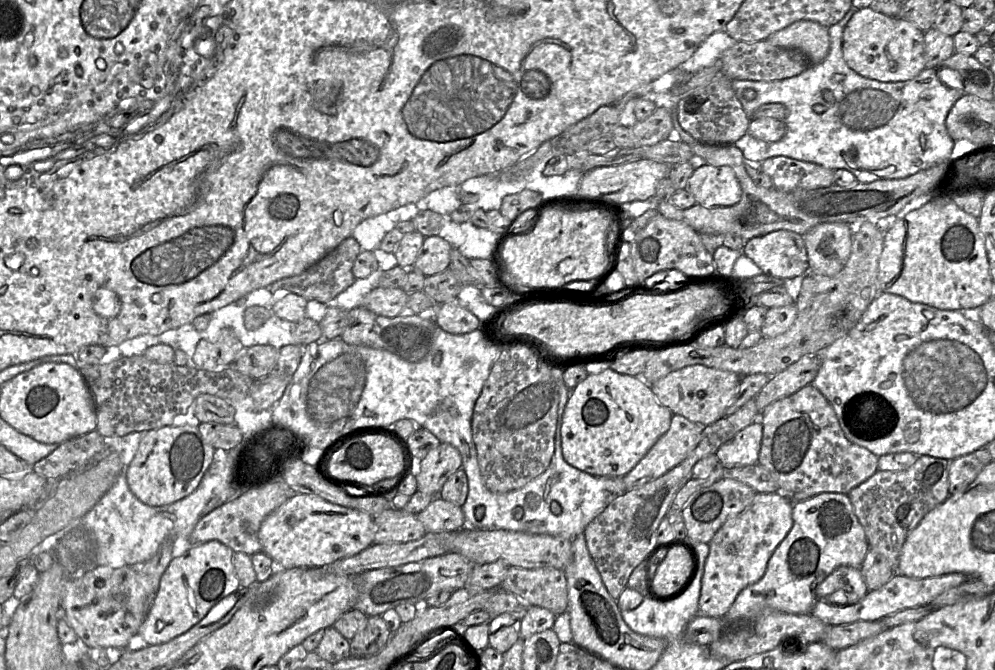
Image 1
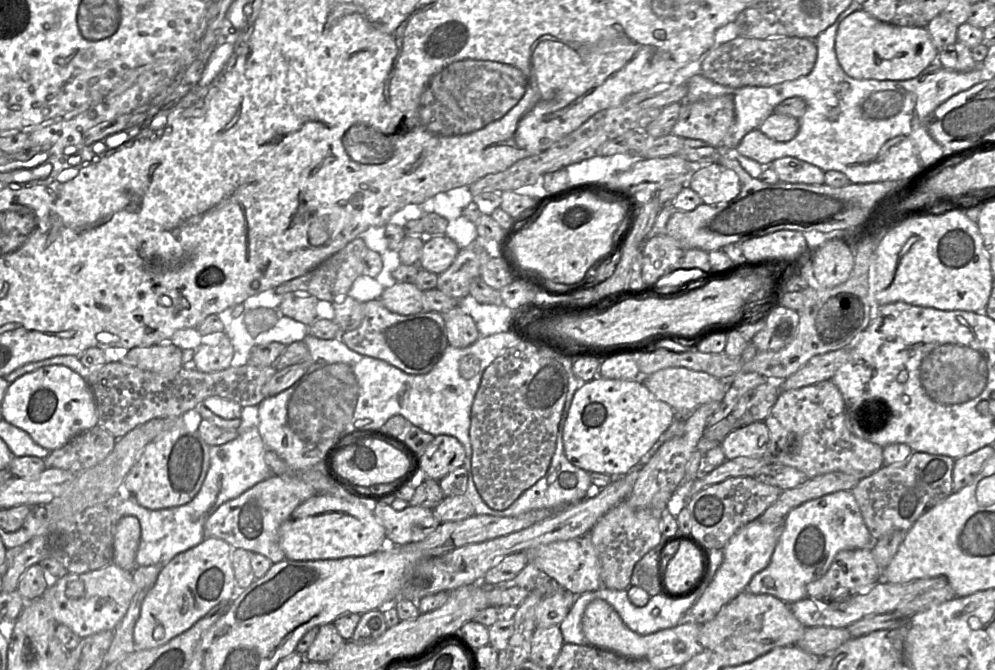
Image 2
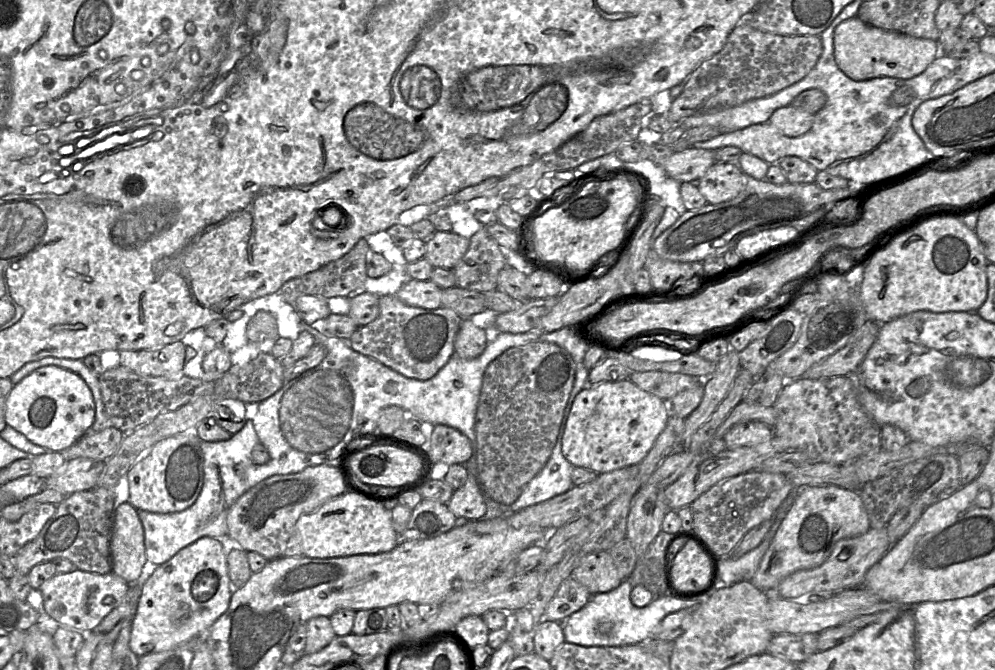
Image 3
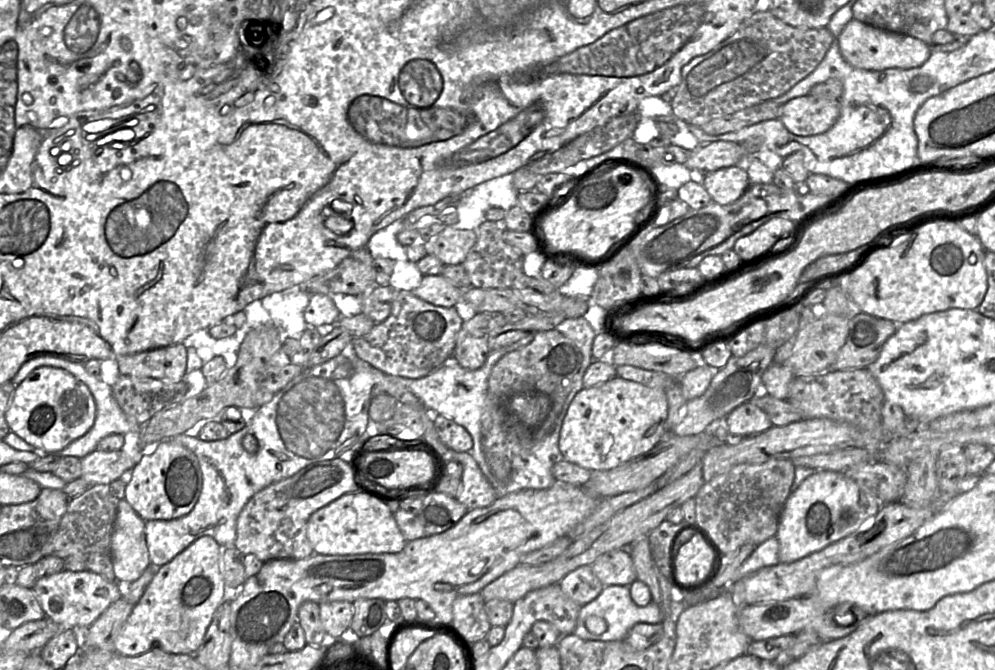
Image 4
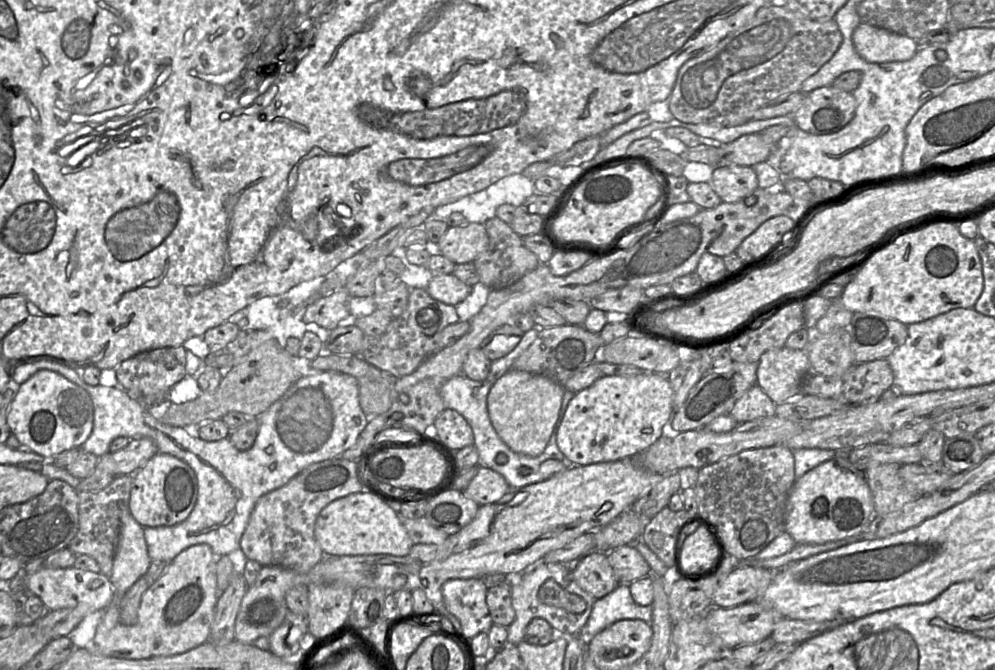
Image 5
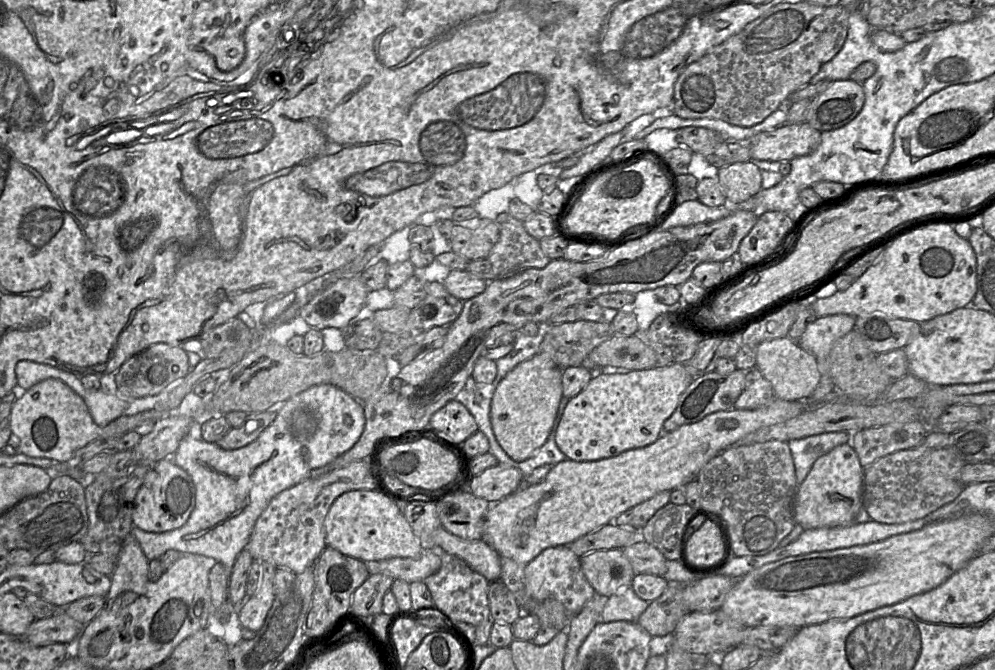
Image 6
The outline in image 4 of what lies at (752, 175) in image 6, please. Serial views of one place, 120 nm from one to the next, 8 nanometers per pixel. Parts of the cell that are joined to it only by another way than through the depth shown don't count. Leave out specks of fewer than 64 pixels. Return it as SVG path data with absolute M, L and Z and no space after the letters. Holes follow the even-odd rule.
M745 163L706 173L703 184L712 201L720 205L735 202L750 185Z

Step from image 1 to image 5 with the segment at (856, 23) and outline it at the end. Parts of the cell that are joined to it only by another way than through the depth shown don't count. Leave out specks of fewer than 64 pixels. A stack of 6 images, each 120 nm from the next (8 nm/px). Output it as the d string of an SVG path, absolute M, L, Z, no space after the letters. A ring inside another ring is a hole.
M863 22L854 30L852 40L856 52L871 63L907 61L919 49L912 38Z

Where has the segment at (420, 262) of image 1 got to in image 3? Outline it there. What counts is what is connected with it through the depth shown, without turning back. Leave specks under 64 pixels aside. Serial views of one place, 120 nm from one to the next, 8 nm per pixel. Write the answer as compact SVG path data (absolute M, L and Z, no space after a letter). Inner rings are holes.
M436 231L426 242L427 259L434 268L453 269L470 246L470 239L450 232Z

